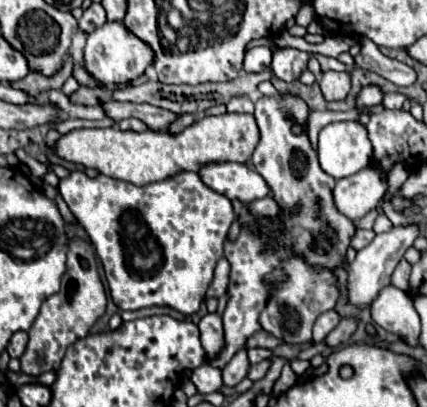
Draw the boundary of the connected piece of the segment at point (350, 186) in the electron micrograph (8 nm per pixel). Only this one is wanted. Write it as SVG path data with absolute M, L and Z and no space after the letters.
M366 167L352 177L338 179L332 189L332 195L336 209L348 219L358 221L382 201L386 191L386 175L376 167Z

